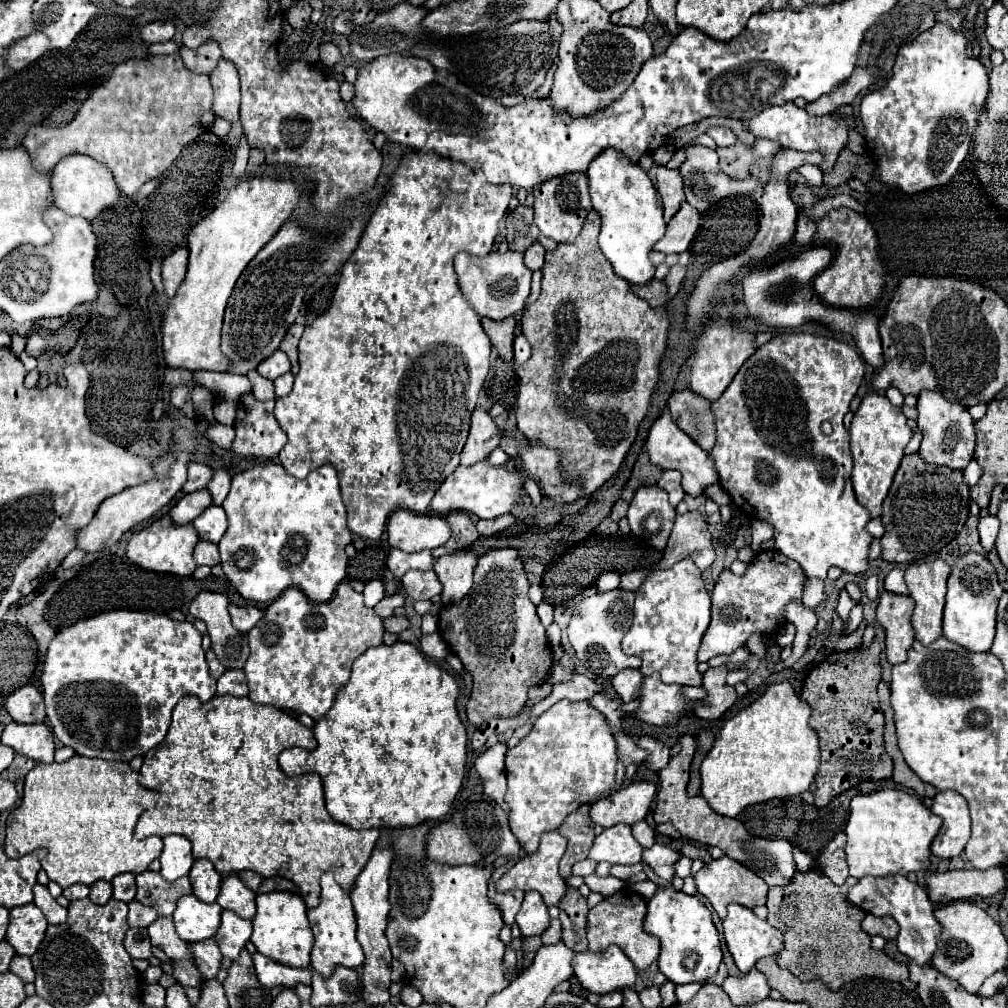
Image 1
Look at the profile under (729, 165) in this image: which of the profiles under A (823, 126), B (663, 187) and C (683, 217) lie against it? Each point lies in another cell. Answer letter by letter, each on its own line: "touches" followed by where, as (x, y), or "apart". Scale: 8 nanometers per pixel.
A: touches (770, 139)
B: apart
C: apart

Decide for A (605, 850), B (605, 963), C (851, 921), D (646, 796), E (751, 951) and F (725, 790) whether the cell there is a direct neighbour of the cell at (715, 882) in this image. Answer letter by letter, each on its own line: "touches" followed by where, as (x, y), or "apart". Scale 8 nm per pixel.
A: apart
B: apart
C: touches (767, 895)
D: apart
E: touches (735, 903)
F: apart

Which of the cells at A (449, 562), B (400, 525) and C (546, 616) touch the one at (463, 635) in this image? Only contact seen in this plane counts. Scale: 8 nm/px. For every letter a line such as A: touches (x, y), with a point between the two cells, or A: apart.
A: touches (470, 586)
B: apart
C: touches (538, 618)

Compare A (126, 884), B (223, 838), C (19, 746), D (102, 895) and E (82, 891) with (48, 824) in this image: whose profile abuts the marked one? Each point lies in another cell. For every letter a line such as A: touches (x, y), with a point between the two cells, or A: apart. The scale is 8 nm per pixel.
A: touches (121, 873)
B: touches (148, 789)
C: touches (46, 763)
D: touches (100, 879)
E: touches (77, 883)

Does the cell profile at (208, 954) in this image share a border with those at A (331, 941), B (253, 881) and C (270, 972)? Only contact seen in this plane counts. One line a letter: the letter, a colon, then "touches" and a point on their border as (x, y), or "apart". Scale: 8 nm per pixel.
A: apart
B: apart
C: apart

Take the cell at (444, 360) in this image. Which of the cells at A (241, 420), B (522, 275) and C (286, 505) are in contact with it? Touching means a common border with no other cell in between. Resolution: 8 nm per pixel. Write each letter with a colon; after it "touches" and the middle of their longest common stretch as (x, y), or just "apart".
A: touches (279, 426)
B: touches (457, 278)
C: touches (338, 483)

